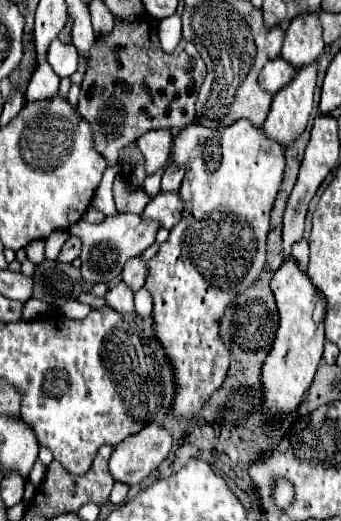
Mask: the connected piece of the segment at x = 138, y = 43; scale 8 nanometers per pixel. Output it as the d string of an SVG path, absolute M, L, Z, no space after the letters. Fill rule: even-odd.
M145 16L137 22L121 22L115 20L115 30L111 36L105 36L103 40L97 40L91 48L91 58L87 72L81 82L81 96L79 96L79 114L81 118L91 126L93 146L95 150L107 160L107 166L115 166L119 160L119 152L135 142L139 136L153 128L175 128L193 122L195 120L195 100L197 90L201 88L205 80L205 62L201 60L199 52L191 42L179 42L177 50L173 54L165 54L159 46L157 38L157 18Z

